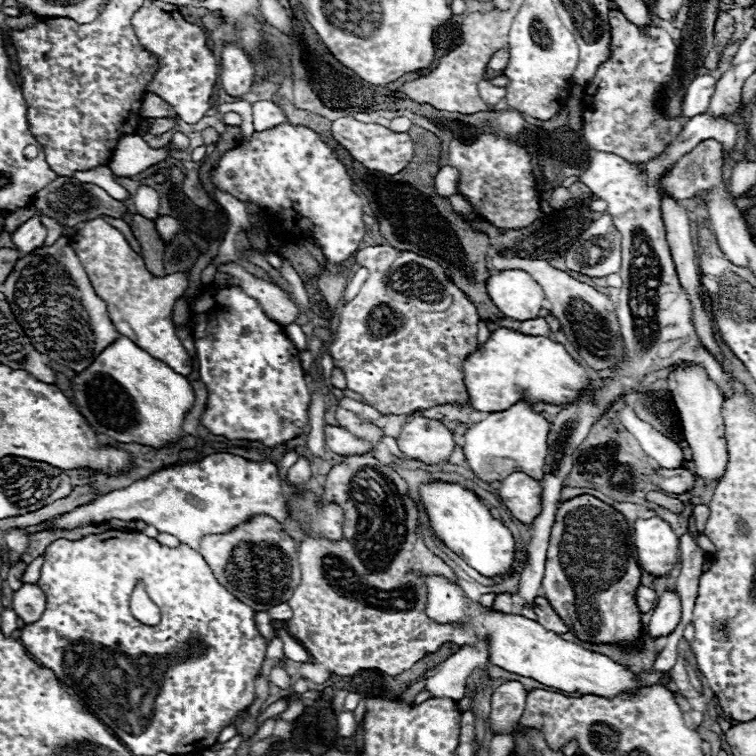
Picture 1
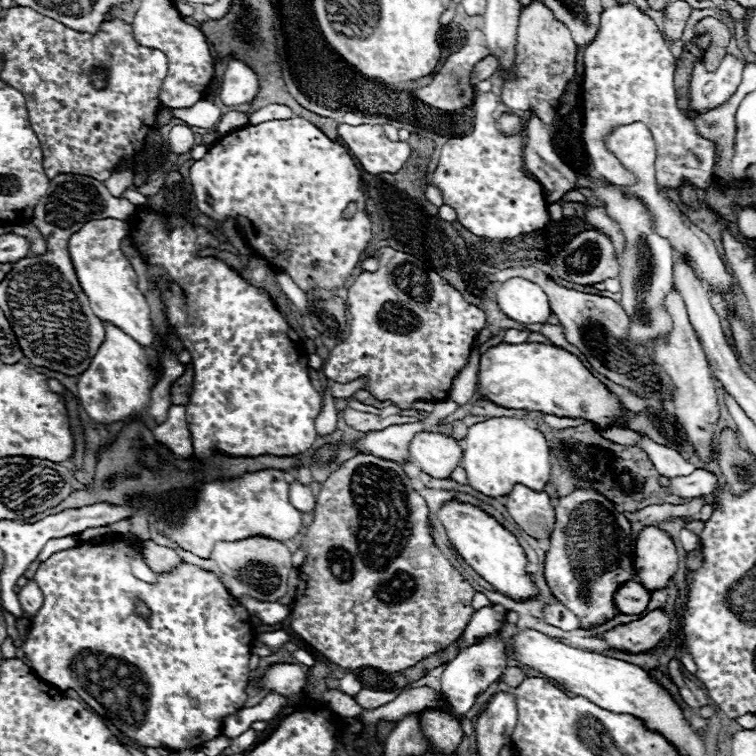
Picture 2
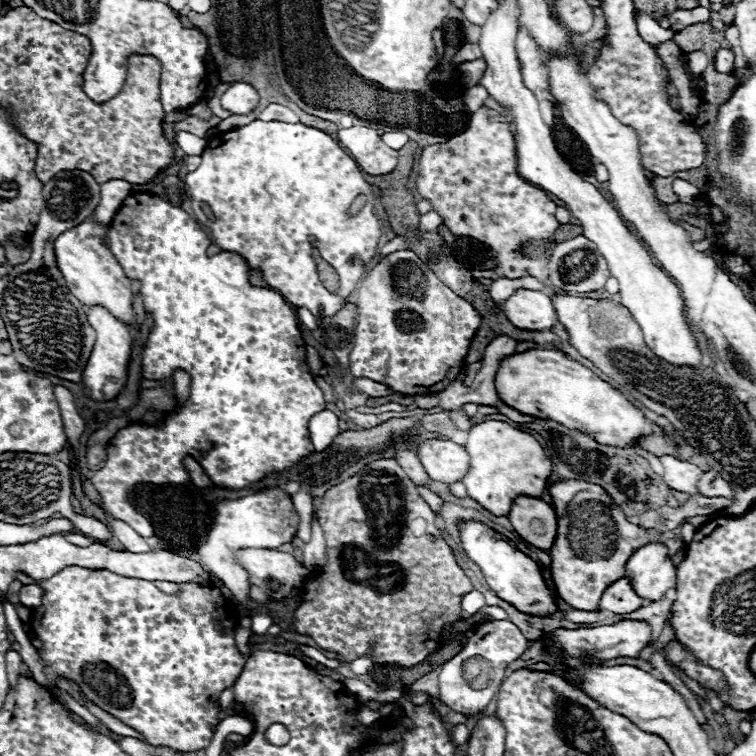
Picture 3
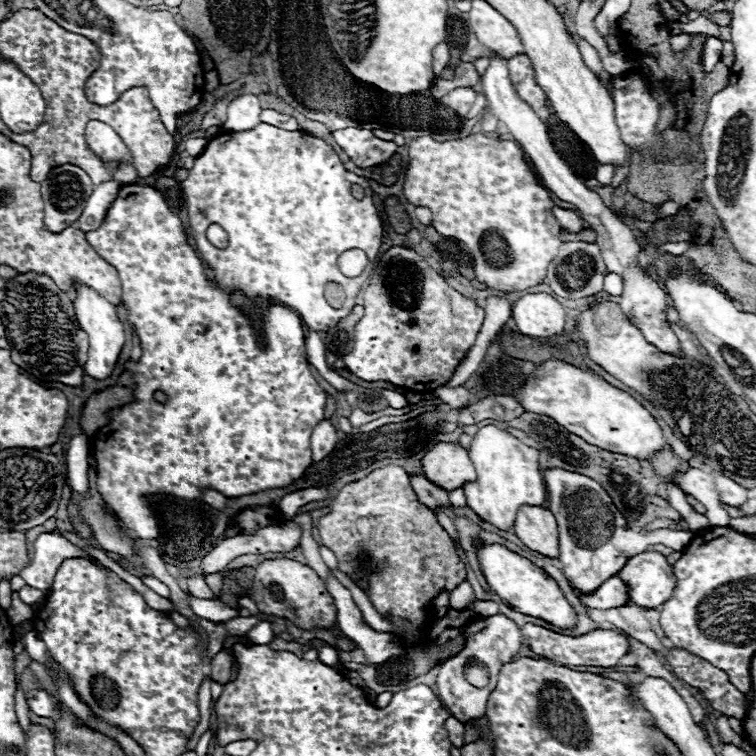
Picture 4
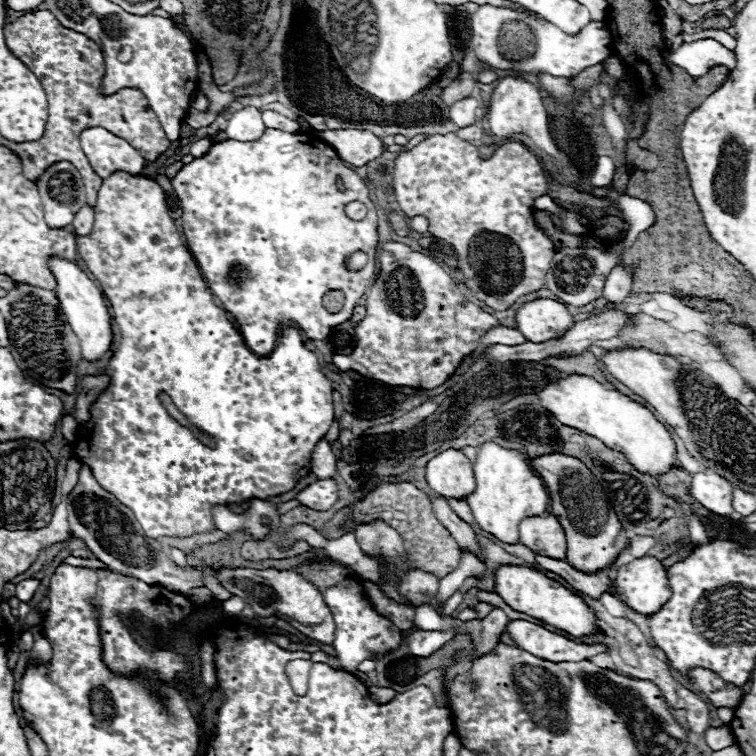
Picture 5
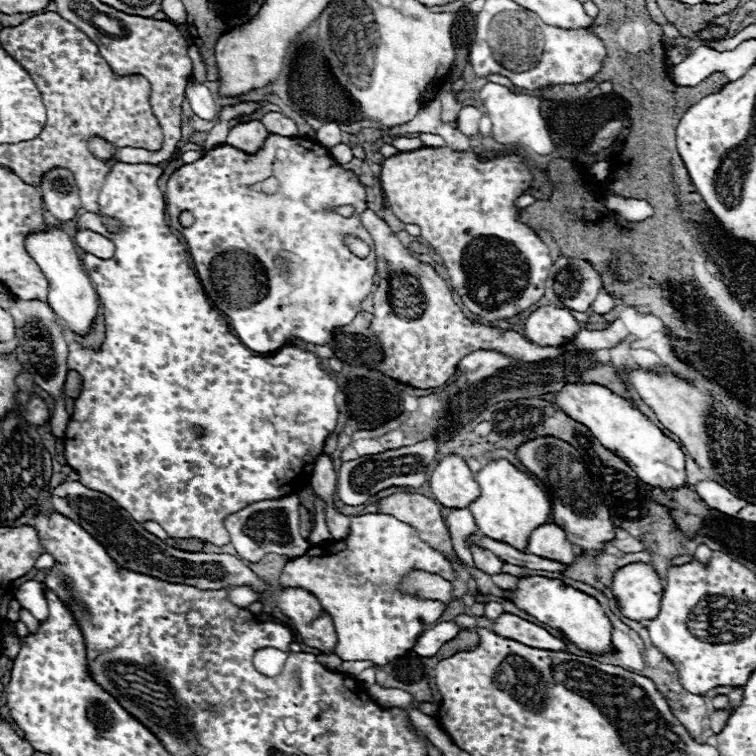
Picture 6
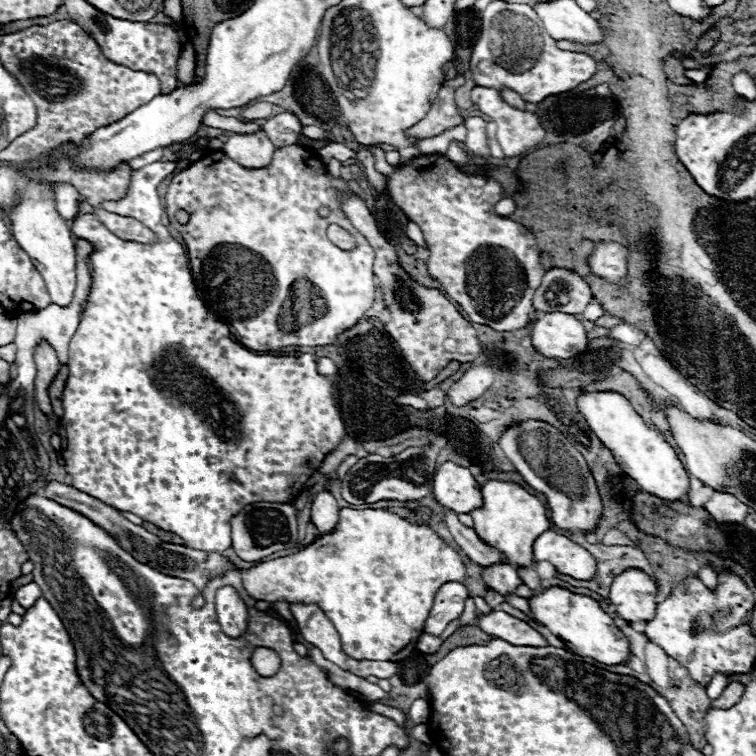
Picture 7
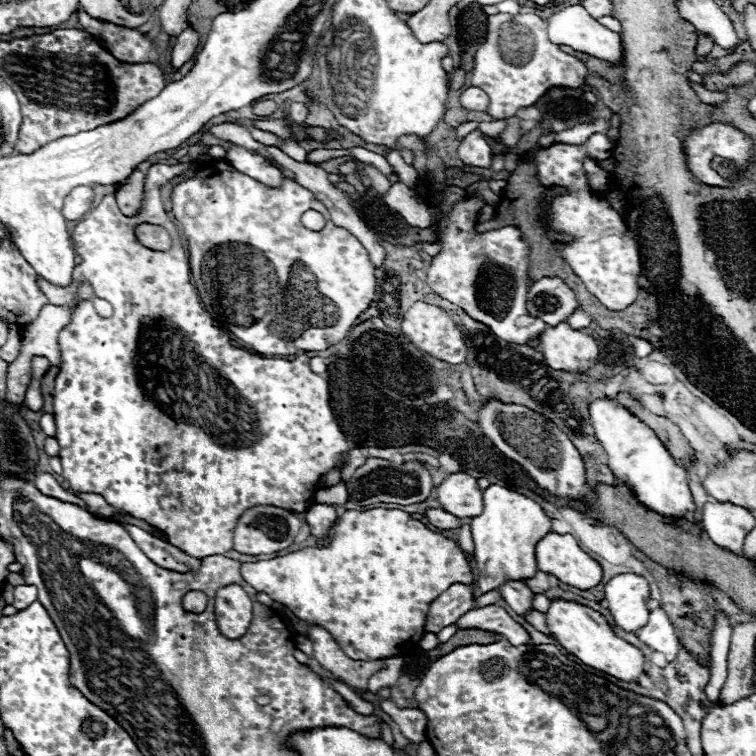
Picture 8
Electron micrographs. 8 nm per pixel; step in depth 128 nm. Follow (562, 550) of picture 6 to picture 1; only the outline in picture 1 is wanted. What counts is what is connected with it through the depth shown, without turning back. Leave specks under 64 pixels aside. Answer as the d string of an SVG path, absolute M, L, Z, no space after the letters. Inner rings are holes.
M512 472L496 484L506 508L524 524L532 524L542 510L542 486L524 472Z

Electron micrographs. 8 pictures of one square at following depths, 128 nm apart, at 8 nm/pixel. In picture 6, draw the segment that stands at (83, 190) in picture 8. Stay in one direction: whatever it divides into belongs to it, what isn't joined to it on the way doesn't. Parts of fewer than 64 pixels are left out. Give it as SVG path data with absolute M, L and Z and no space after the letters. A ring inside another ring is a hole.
M54 168L44 174L40 182L40 192L44 198L46 210L58 220L68 222L74 220L80 206L80 194L76 180L70 170L66 168Z

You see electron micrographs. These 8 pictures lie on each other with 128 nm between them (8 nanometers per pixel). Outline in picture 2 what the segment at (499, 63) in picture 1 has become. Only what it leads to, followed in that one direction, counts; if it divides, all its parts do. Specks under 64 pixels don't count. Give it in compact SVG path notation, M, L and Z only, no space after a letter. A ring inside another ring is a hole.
M488 56L484 60L480 60L474 68L474 72L478 72L478 80L488 80L498 68L498 60L494 56Z

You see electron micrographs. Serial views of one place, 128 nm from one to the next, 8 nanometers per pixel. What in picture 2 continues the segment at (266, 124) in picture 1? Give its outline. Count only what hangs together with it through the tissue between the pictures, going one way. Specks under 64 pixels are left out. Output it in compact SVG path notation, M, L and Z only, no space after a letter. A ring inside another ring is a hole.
M268 104L260 110L256 110L250 116L250 124L260 124L260 122L268 122L268 120L280 120L280 118L292 118L292 110L288 106L282 104Z

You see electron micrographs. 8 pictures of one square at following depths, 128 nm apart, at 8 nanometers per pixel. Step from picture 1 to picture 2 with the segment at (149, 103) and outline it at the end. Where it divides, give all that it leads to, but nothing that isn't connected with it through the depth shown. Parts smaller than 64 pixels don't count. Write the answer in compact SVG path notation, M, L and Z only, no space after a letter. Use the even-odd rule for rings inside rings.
M200 100L196 106L192 106L190 110L180 110L180 108L172 108L170 114L174 118L186 120L190 126L200 126L200 128L210 128L216 124L218 120L218 108L208 102L208 100Z

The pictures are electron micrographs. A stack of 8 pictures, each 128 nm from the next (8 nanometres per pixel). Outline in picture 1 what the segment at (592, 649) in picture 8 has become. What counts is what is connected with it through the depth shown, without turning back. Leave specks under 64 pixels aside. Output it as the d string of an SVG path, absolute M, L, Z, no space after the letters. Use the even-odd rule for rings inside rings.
M428 482L420 486L420 498L422 506L430 518L430 526L434 534L460 558L464 558L466 564L482 572L484 576L496 576L506 574L510 570L510 564L514 560L514 538L510 530L496 520L488 506L480 502L480 498L464 488L462 484L450 484L450 482Z

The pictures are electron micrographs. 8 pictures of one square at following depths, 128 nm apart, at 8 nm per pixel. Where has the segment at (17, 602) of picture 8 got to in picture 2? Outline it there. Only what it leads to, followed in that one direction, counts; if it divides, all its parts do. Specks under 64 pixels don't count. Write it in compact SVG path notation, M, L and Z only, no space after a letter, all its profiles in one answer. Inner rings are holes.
M28 580L28 584L22 586L22 590L18 592L18 600L20 600L22 610L32 618L40 610L44 596L42 596L42 590L38 588L38 584L34 580Z

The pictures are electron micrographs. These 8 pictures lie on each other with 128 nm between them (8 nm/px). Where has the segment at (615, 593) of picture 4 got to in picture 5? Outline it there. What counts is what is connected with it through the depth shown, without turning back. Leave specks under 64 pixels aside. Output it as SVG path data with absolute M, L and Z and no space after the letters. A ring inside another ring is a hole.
M538 556L536 562L548 570L548 572L554 572L558 576L562 576L576 592L580 594L586 594L590 598L600 598L604 592L610 592L610 578L608 576L596 576L596 574L582 574L578 570L574 570L570 564L566 562L556 562L554 558L544 558L544 556Z

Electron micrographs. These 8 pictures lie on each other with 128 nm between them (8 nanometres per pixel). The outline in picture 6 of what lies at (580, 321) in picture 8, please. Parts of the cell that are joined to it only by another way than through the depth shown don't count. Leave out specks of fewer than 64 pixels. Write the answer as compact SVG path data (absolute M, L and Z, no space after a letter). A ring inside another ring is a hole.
M602 290L598 296L596 296L596 300L592 302L592 310L594 312L598 312L598 314L606 314L606 312L610 312L616 304L618 304L620 300L616 300L612 294L608 294L606 290Z

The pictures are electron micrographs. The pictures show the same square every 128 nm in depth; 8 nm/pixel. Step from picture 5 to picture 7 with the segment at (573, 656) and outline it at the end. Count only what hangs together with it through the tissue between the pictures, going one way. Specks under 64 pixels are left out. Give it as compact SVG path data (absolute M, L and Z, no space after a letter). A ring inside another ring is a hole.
M492 610L490 614L484 614L482 618L478 618L476 622L486 634L498 636L516 646L534 646L534 648L548 646L548 640L540 632L536 632L530 624L502 610Z

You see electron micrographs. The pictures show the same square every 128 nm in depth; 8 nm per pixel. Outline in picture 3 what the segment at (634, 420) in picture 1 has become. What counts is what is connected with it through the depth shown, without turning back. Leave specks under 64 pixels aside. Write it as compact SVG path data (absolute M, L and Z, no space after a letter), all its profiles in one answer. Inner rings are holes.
M660 456L660 462L664 466L664 482L680 492L696 494L696 482L702 474L702 470L690 462L682 462L674 456Z

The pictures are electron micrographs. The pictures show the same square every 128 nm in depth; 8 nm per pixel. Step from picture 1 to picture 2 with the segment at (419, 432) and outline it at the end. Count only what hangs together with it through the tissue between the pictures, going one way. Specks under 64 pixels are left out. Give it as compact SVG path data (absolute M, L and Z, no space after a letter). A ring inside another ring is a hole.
M440 432L414 434L408 452L412 462L416 462L420 470L432 478L450 478L452 470L462 460L458 442L452 436Z

